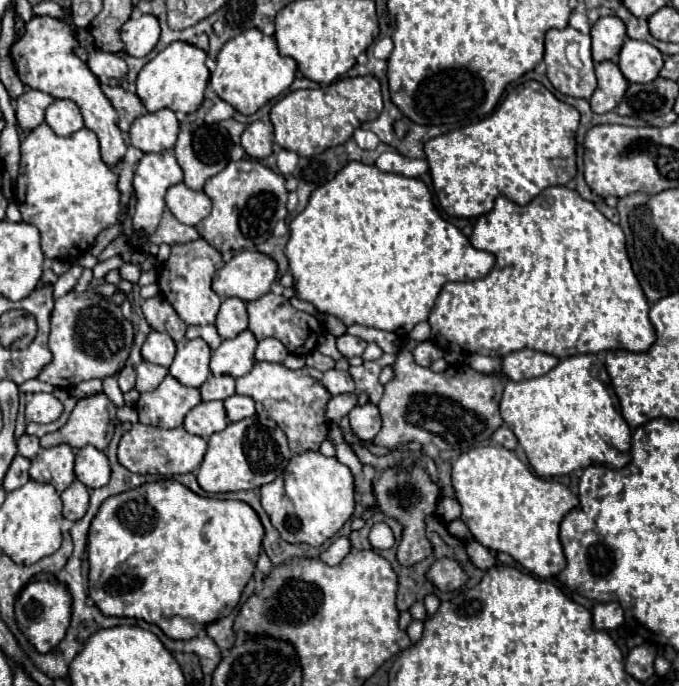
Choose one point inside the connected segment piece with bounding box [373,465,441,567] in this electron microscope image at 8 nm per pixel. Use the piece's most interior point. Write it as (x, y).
(409, 497)

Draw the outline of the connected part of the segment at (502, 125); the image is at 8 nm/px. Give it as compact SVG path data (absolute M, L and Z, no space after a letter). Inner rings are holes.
M525 81L513 87L499 107L479 123L449 131L433 137L425 143L425 155L433 179L433 191L439 205L453 217L479 217L493 209L493 201L499 195L513 199L519 205L527 205L545 187L565 185L577 173L575 165L575 131L579 127L579 111L559 101L539 81Z

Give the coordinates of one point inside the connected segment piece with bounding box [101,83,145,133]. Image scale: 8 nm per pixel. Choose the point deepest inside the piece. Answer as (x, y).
(128, 105)

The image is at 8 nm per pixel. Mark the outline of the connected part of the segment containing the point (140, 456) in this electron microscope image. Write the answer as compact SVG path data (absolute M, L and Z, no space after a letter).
M135 423L133 429L121 437L119 463L127 467L131 473L141 473L141 475L149 473L149 475L169 477L177 473L191 473L193 469L197 469L199 463L203 461L205 451L207 451L207 441L187 433L183 427L175 427L167 431L161 427Z

